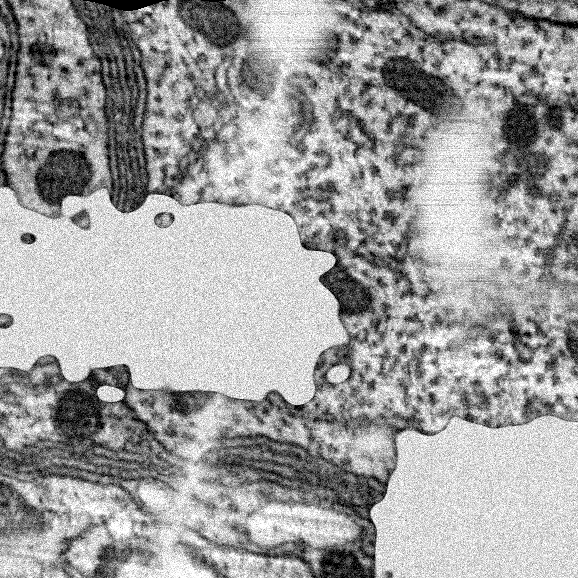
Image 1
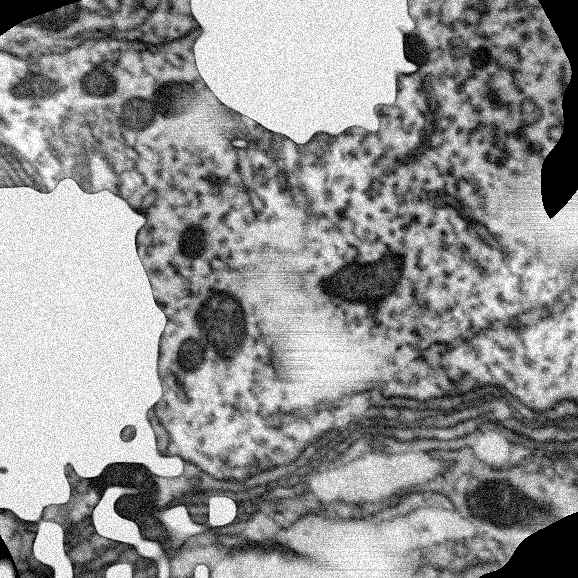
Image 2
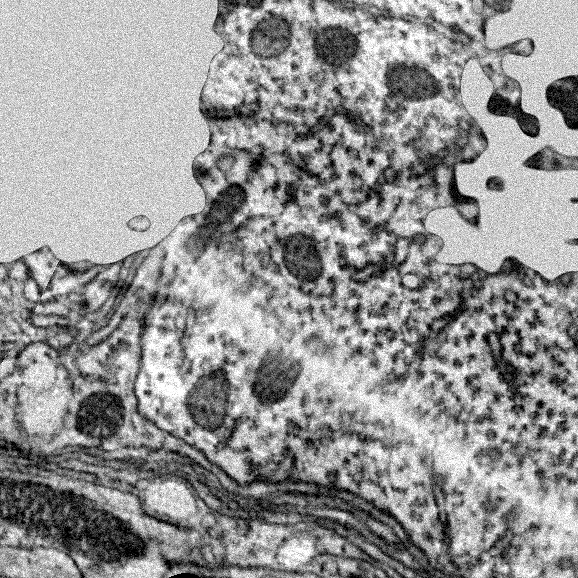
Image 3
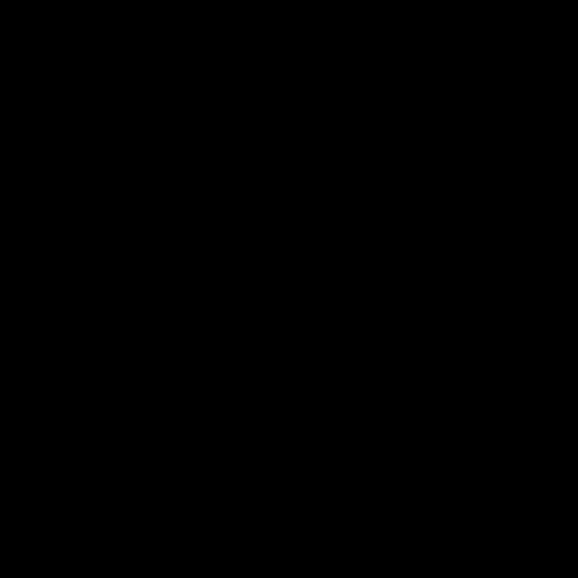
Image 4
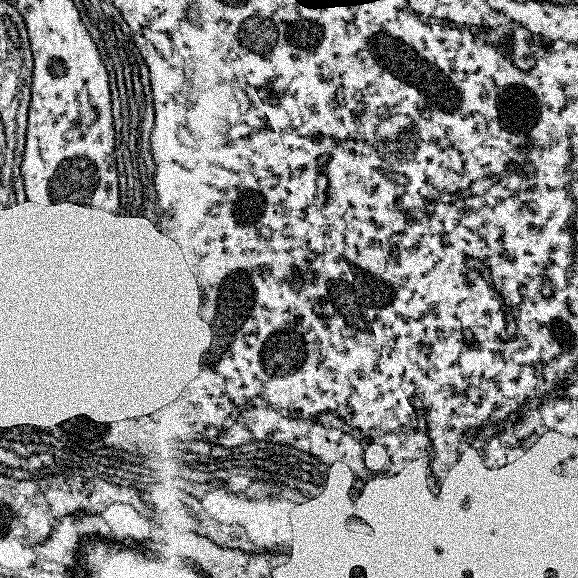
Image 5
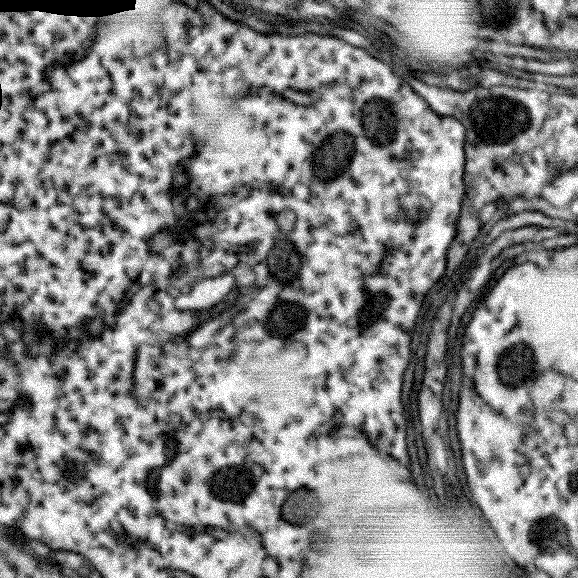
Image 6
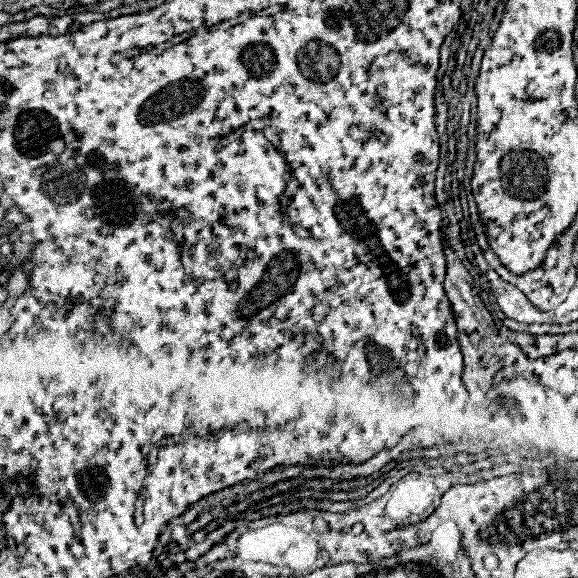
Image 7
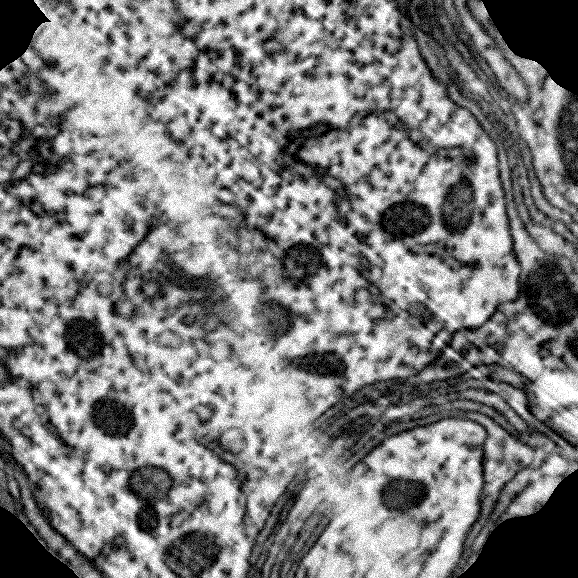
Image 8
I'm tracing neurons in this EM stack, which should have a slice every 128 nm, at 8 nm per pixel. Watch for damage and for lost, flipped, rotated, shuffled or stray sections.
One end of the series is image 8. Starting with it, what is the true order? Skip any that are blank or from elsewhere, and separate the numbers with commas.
8, 6, 3, 7, 1, 5, 2

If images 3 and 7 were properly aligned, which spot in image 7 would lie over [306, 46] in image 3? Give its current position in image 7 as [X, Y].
[279, 68]

